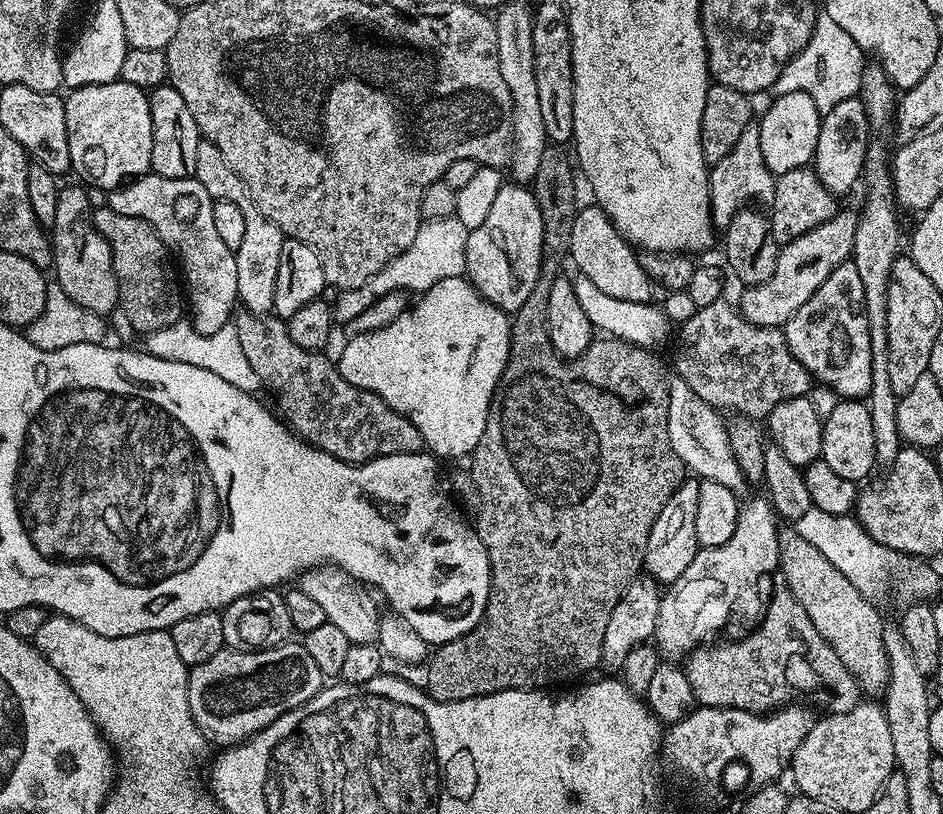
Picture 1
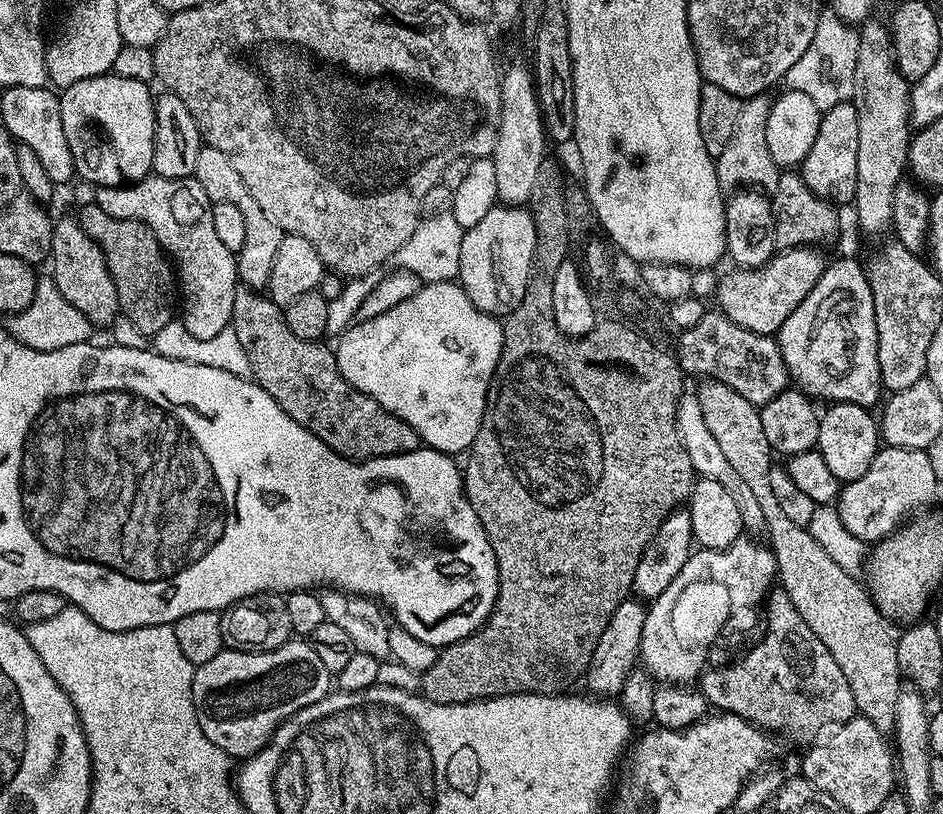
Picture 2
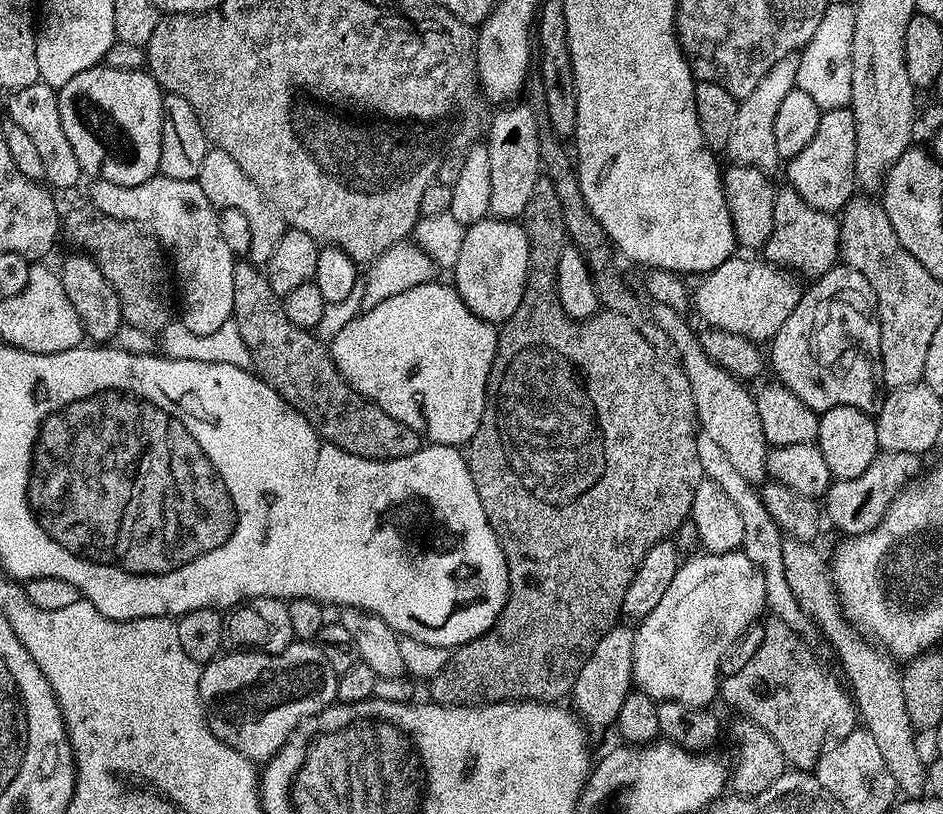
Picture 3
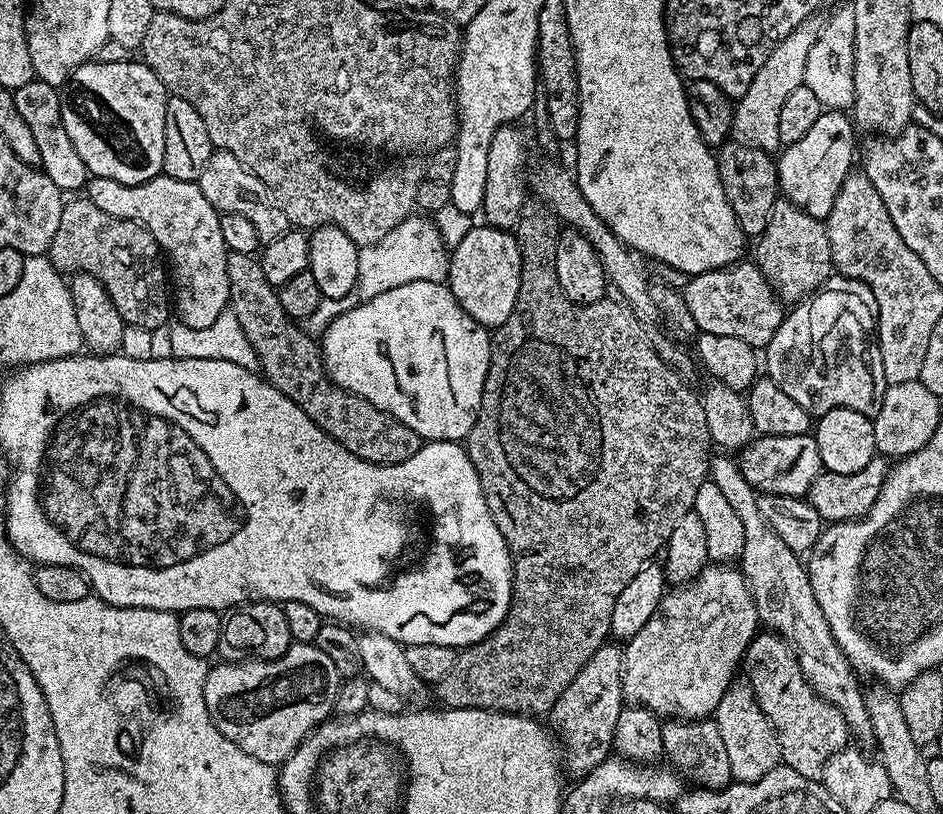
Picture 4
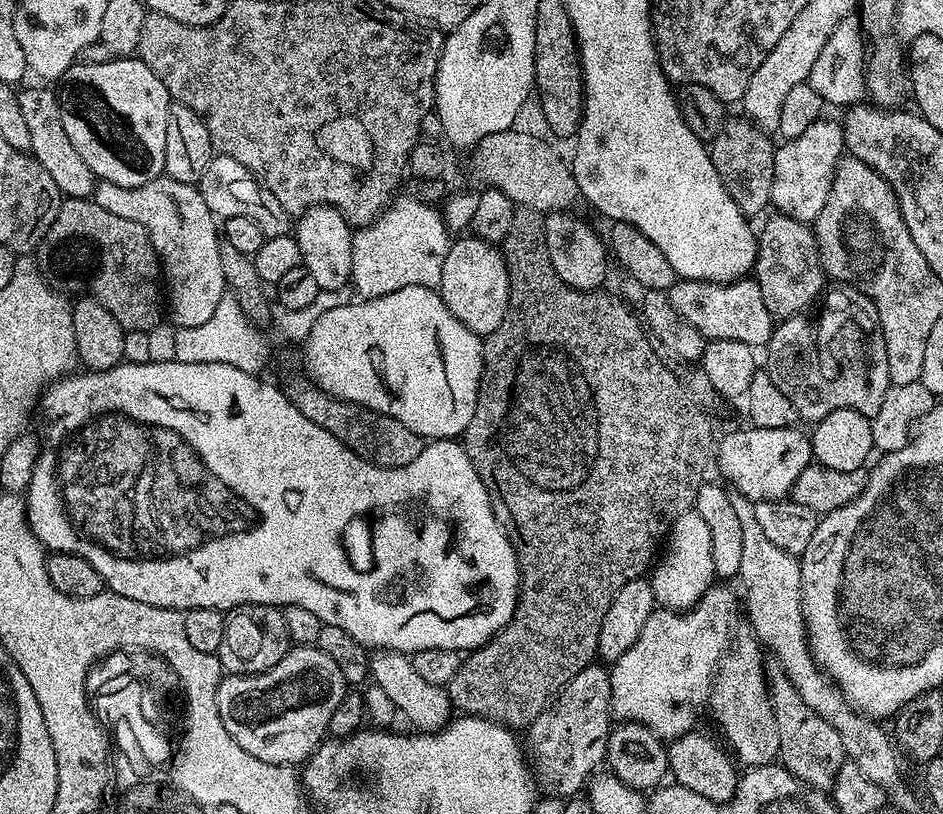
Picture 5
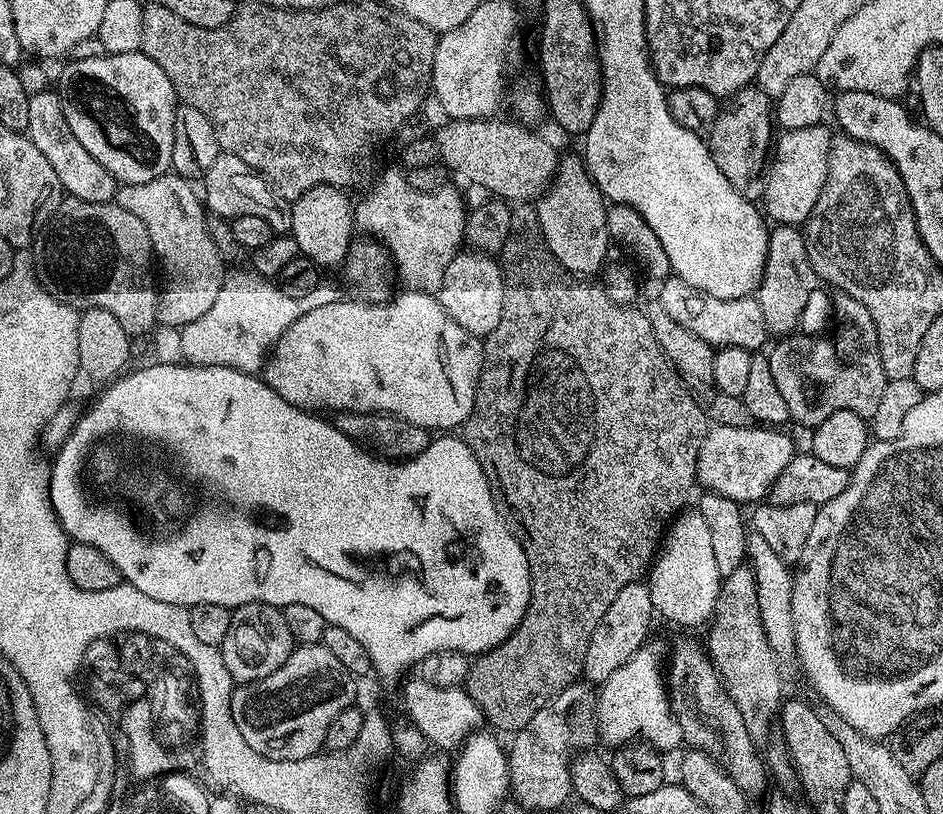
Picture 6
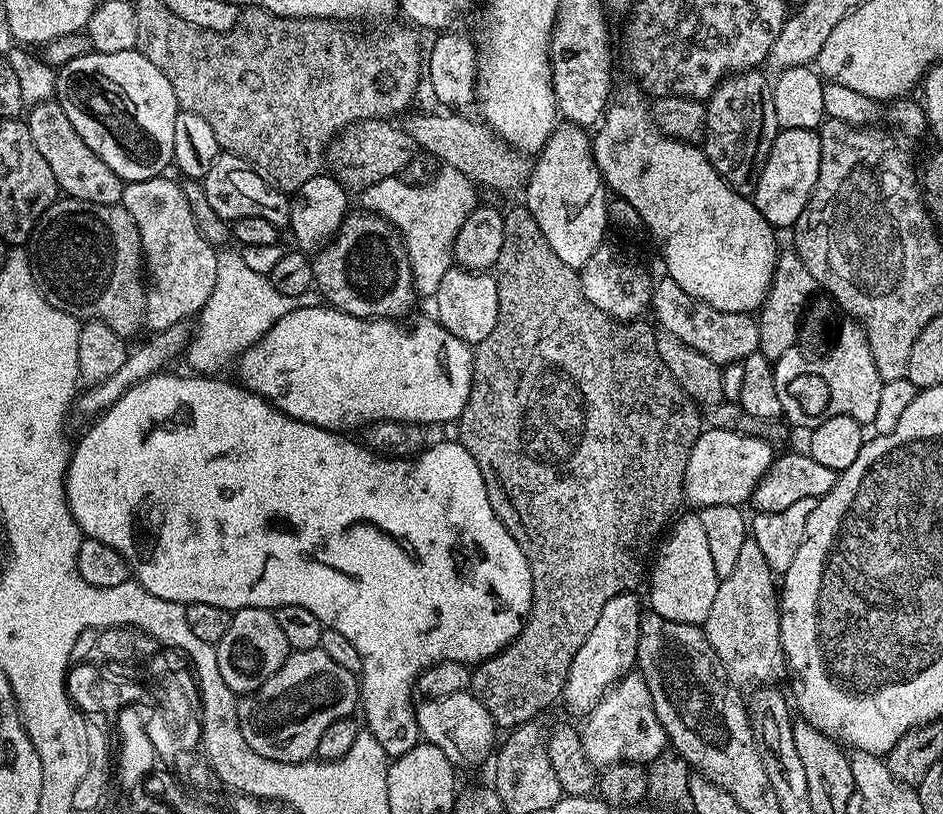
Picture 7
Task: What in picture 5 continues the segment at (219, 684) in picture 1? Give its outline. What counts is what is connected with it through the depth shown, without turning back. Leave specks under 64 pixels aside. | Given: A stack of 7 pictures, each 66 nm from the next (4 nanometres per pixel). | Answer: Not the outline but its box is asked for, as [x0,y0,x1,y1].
[216,646,345,766]

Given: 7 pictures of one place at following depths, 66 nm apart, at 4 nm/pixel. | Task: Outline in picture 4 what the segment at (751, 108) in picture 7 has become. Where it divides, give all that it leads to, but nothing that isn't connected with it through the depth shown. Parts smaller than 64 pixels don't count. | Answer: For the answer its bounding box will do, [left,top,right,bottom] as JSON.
[718,142,780,238]

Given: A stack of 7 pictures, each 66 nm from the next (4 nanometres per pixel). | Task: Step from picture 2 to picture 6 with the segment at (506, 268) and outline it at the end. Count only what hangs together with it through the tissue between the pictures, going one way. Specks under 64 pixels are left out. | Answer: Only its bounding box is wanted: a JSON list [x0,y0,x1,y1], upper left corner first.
[438,250,504,336]

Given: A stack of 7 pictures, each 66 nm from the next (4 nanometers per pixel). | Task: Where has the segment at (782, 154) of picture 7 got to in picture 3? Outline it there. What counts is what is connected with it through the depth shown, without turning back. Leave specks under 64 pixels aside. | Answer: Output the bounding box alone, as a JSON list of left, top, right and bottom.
[786,107,857,213]

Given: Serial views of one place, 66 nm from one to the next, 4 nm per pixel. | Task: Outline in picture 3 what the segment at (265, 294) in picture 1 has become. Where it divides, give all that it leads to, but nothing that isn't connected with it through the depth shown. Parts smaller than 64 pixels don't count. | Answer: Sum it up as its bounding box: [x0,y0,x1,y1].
[195,146,286,266]

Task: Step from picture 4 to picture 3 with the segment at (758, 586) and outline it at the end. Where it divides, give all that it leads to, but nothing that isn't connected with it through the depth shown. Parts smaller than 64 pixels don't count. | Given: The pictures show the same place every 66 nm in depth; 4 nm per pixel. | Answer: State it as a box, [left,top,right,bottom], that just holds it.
[696,435,810,633]

